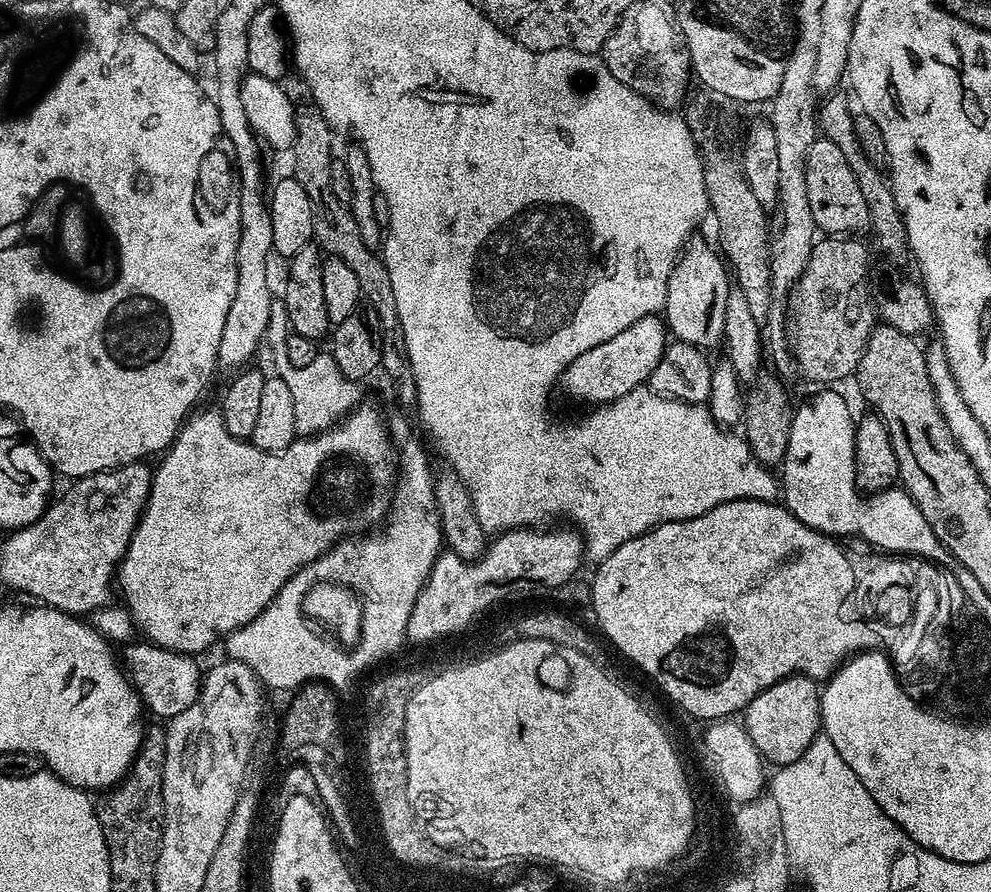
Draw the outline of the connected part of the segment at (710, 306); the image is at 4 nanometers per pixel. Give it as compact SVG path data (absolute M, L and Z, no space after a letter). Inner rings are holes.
M693 235L684 245L683 253L670 274L666 302L662 309L666 327L681 344L701 350L720 348L726 326L726 298L730 287L730 272L721 253L700 237ZM713 248L713 249L712 249Z

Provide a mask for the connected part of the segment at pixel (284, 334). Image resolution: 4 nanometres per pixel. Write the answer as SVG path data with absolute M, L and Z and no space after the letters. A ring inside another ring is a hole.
M273 314L268 323L266 344L272 347L272 360L276 363L275 375L282 382L286 382L290 395L294 397L294 426L297 437L315 436L316 433L323 432L325 428L331 428L333 424L352 411L354 384L353 381L344 379L330 354L318 354L314 358L314 362L310 362L310 366L301 368L290 366L284 353L284 341L288 339L289 335L289 329L282 326L281 317Z

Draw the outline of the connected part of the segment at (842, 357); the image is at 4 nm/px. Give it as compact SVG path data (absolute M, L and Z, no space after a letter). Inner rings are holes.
M820 238L812 248L810 262L806 262L806 270L798 278L798 282L792 286L791 292L786 297L786 308L790 313L790 347L794 357L795 367L808 380L813 380L816 386L832 386L835 380L844 380L855 373L858 362L868 345L868 339L873 328L878 324L878 313L870 299L870 284L868 288L868 248L860 241L860 238Z

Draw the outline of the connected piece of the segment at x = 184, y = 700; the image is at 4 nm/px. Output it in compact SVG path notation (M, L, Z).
M132 642L122 652L122 664L130 673L130 679L140 694L145 709L148 708L156 716L171 718L182 714L186 706L194 706L200 693L202 668L195 664L191 655L183 652L170 652L165 648L157 648L151 643L136 644Z

